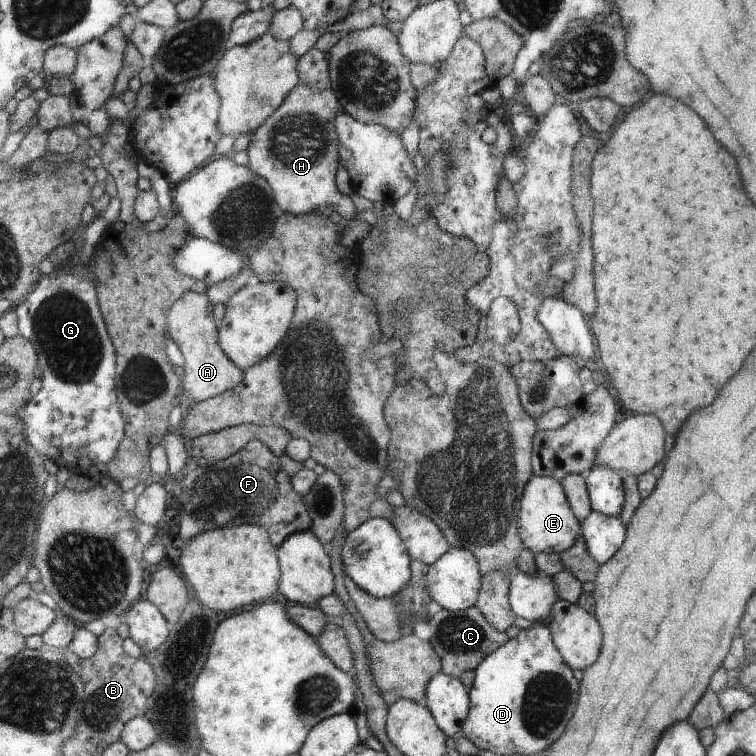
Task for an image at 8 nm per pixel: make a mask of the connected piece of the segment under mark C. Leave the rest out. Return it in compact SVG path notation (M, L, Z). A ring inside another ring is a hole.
M476 605L461 612L440 610L429 623L434 632L430 642L441 658L442 672L455 678L460 678L464 672L475 670L488 654L509 640L508 634L494 630L486 622L486 618L480 614Z

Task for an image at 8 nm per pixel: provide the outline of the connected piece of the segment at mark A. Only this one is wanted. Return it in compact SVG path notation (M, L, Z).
M186 293L167 315L168 338L174 340L184 357L185 391L195 401L194 404L229 392L244 381L244 372L221 349L213 308L207 293Z

